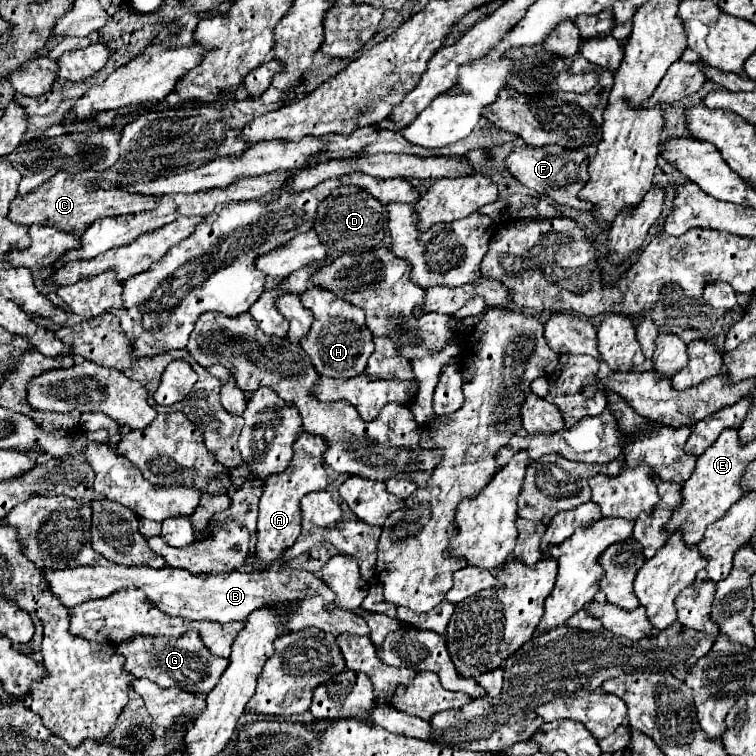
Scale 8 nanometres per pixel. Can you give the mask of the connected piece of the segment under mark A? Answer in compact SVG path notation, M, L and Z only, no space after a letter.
M300 432L292 448L294 448L294 456L288 468L280 474L268 476L268 480L264 482L264 492L258 506L256 554L264 562L272 562L288 546L296 542L300 534L300 522L302 522L300 498L312 490L326 490L328 486L328 474L324 468L324 448L328 448L328 442L320 440L320 436L310 436L308 432Z

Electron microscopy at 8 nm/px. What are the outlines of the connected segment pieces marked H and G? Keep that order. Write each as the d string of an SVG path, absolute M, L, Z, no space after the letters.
M324 288L306 290L300 294L300 300L314 314L314 322L310 326L308 336L300 340L300 346L310 356L314 368L322 376L330 378L352 378L356 374L362 374L366 370L366 360L374 352L372 334L364 324L364 312Z
M196 630L182 634L180 638L164 638L164 636L136 636L128 642L116 646L116 650L126 656L124 670L134 678L148 678L156 682L160 688L180 688L192 694L208 694L210 688L222 676L222 658L210 654L202 644Z

